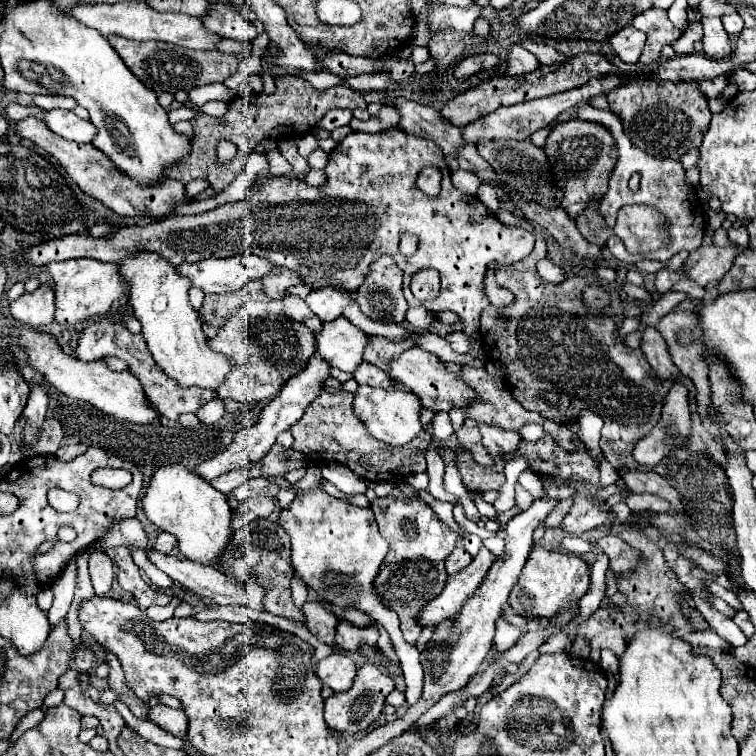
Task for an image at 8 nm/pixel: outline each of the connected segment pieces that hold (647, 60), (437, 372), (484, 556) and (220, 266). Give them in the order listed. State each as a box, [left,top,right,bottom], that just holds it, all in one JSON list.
[[630,9,680,65],[390,347,478,411],[422,547,498,625],[178,255,274,295]]

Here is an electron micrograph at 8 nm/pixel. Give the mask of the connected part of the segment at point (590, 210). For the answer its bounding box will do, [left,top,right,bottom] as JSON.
[574,195,612,247]

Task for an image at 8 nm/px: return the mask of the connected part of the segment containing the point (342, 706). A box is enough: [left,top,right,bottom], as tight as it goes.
[324,663,394,735]

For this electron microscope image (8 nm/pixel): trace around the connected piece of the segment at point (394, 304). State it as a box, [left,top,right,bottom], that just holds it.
[356,255,408,321]

